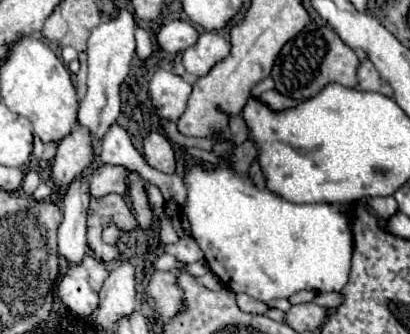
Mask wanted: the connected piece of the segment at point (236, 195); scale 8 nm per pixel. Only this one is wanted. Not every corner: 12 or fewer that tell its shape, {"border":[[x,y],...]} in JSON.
{"border":[[184,160],[180,214],[232,292],[340,292],[350,204],[292,204]]}

